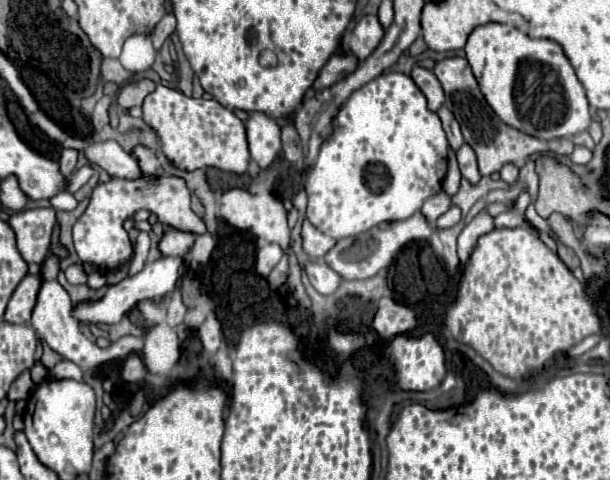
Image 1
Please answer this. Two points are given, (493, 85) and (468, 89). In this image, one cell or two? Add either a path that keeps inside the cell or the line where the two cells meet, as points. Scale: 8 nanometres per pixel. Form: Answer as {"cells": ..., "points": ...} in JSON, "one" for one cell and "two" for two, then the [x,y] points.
{"cells":"two","points":[[466,57],[488,106],[494,110],[497,118],[500,118],[504,124],[524,132],[524,134],[538,138]]}

